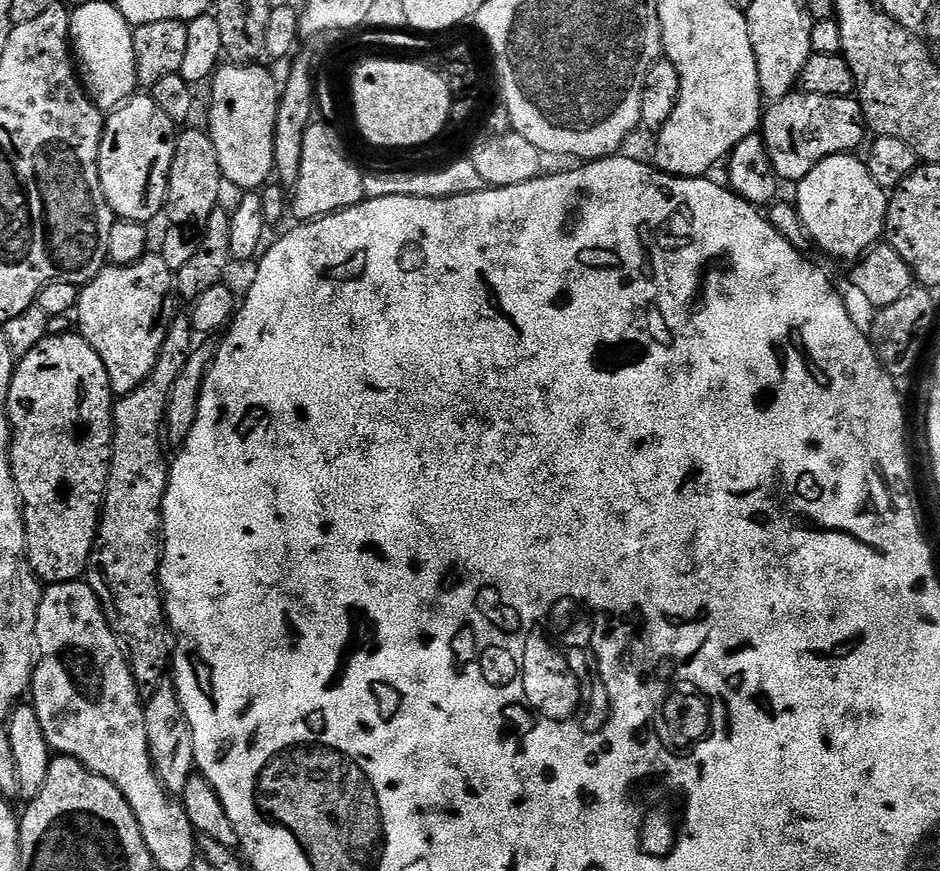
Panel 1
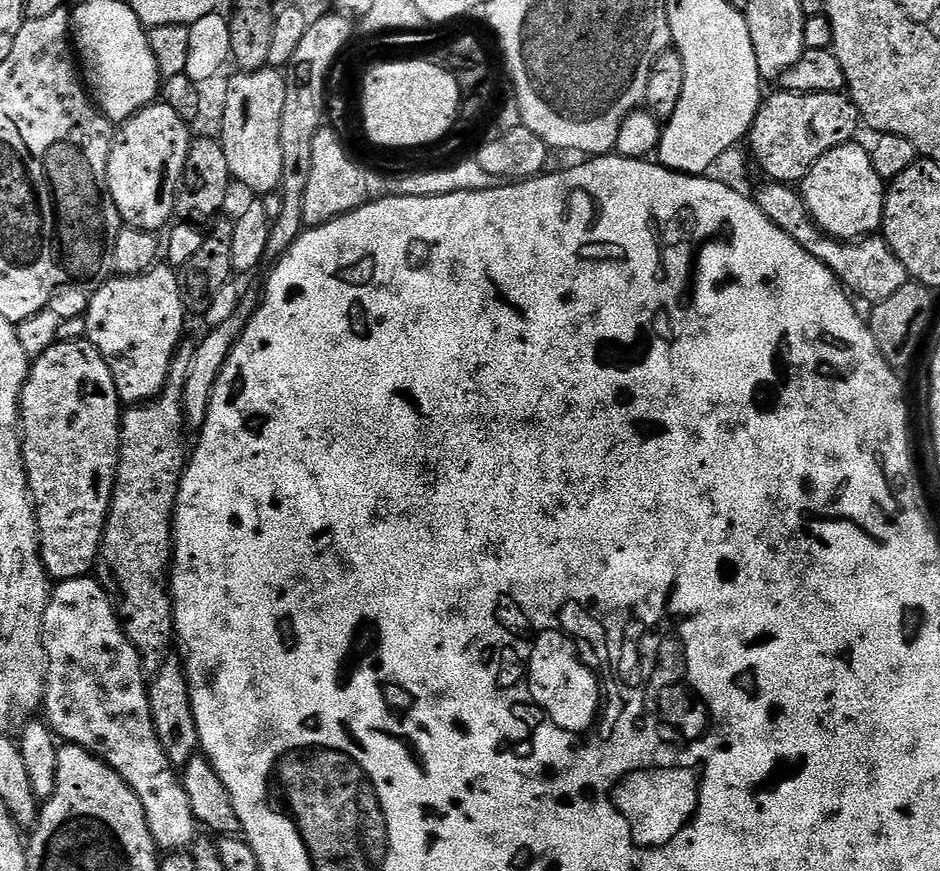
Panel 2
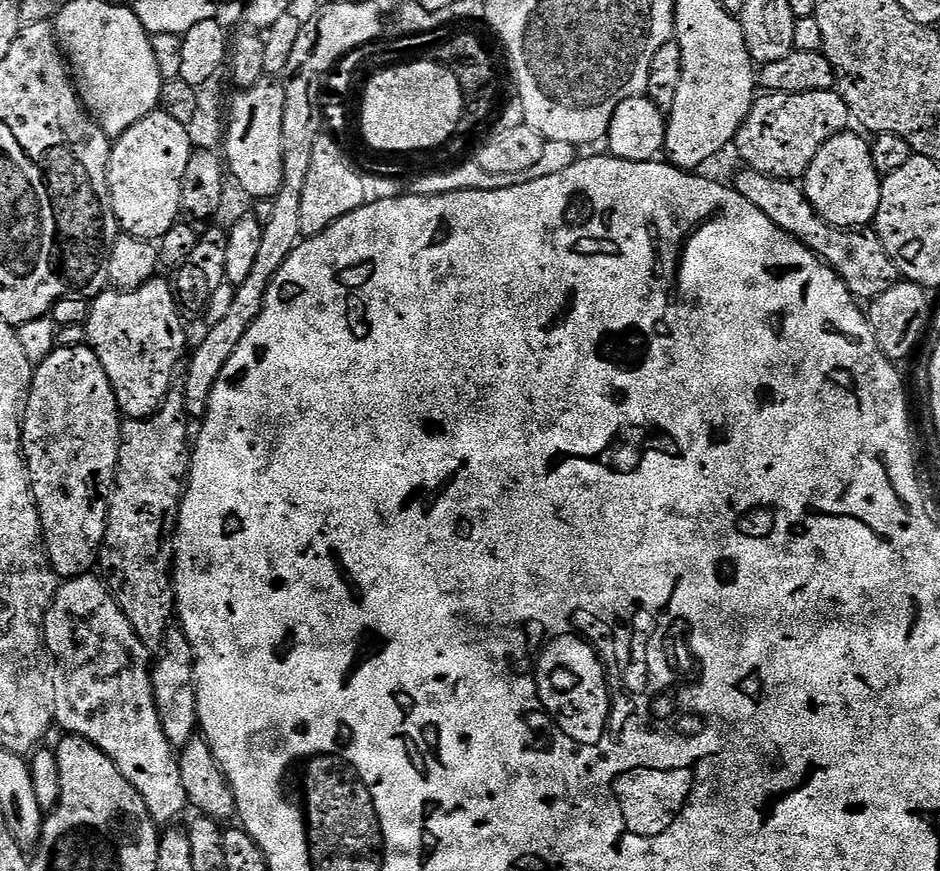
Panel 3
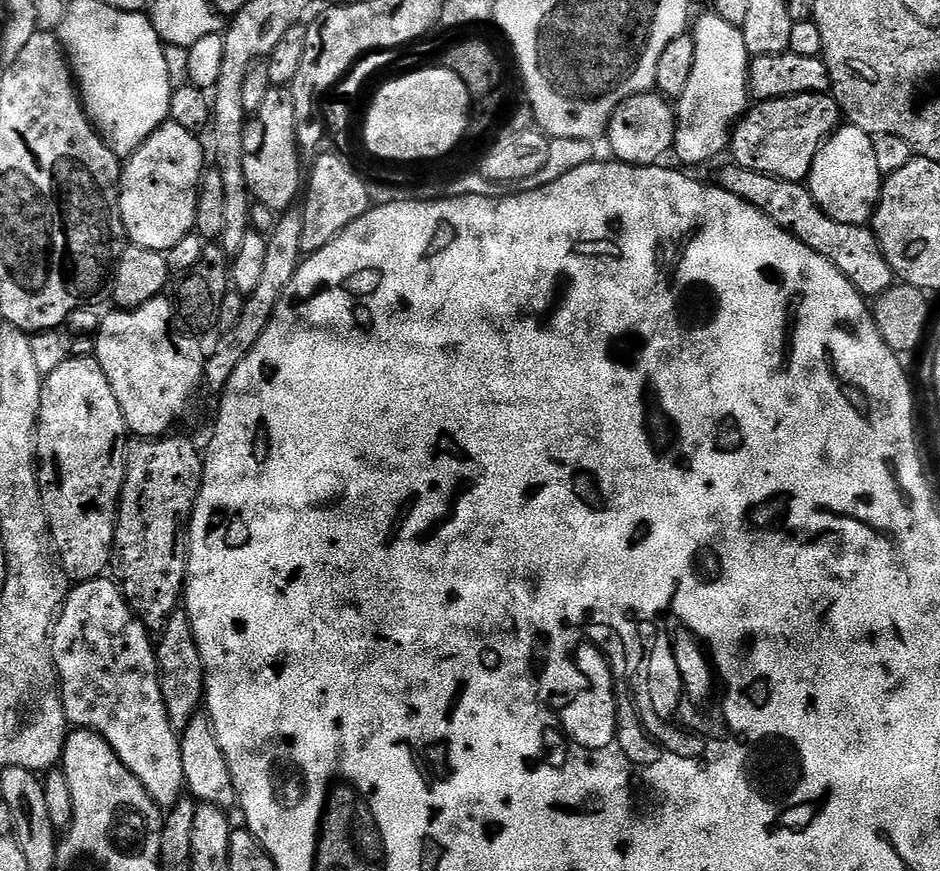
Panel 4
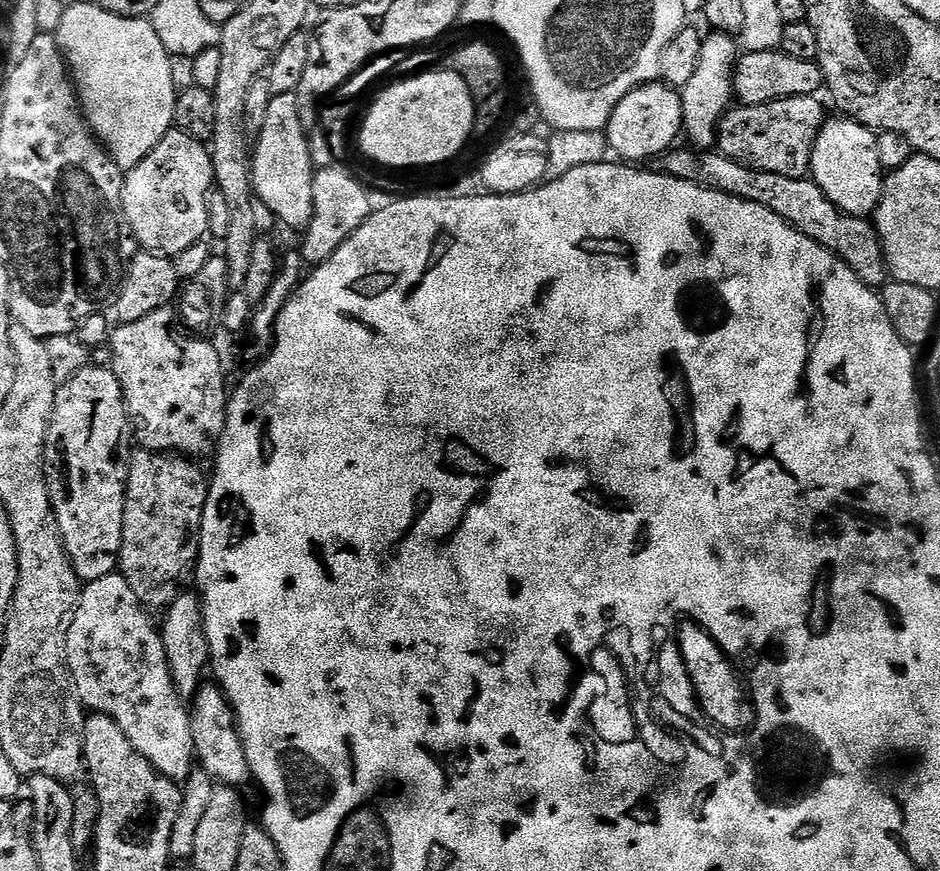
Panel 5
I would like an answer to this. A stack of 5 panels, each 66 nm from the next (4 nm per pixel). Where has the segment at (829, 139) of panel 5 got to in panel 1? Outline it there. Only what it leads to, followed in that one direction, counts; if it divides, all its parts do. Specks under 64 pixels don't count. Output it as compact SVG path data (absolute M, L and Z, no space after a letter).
M843 152L818 162L795 188L794 207L805 233L826 255L856 262L884 236L889 193L870 178L867 163L856 154Z

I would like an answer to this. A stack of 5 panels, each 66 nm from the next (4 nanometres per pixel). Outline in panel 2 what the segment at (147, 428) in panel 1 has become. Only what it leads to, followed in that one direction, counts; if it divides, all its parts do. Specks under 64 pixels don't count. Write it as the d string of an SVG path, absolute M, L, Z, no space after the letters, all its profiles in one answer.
M132 406L127 409L120 417L120 450L116 461L116 471L114 473L114 483L112 485L112 498L108 502L108 518L104 522L104 536L100 539L100 549L96 555L94 565L95 579L99 580L100 587L108 594L112 607L116 609L116 617L120 620L120 626L124 629L126 638L134 645L136 651L140 653L140 663L148 674L155 674L164 667L169 659L168 647L174 644L174 625L172 622L172 599L170 597L170 588L166 583L166 571L170 566L170 549L172 547L172 513L176 507L176 488L174 485L178 480L178 473L186 460L186 448L184 444L176 437L176 428L172 424L167 424L160 417L160 412L152 406Z

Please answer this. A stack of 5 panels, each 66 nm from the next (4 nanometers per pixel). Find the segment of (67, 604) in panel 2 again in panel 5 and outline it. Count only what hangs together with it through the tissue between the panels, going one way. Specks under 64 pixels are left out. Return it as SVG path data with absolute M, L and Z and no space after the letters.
M119 574L103 576L85 583L80 593L80 603L68 621L64 637L64 658L72 675L76 697L89 713L109 716L118 722L118 730L126 734L130 746L150 762L167 780L183 782L194 770L194 738L192 718L185 701L181 700L172 681L166 650L160 637L160 628L152 625L138 594L130 590L130 582Z

